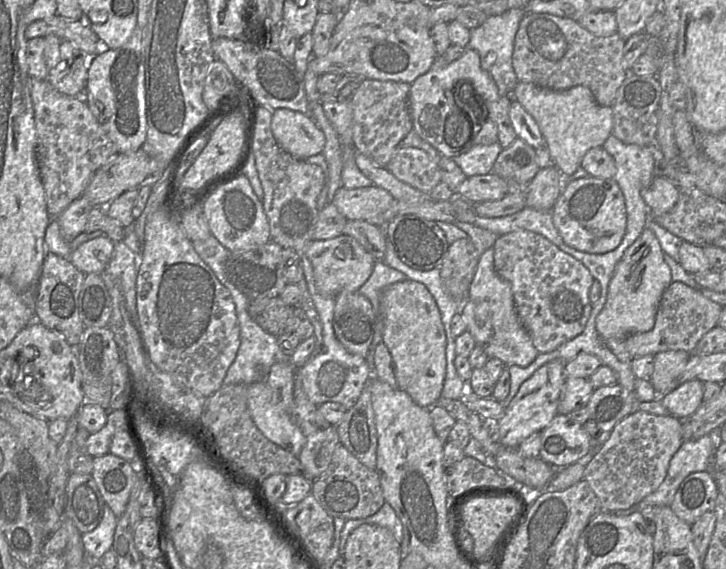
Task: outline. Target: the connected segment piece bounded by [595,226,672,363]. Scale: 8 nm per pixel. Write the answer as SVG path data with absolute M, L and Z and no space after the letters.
M644 227L642 234L624 252L617 263L614 274L608 286L605 305L596 317L596 330L606 347L624 363L630 363L633 358L627 352L625 341L628 336L650 331L655 323L655 316L665 289L671 284L671 270L664 261L664 252L658 239L651 229Z

